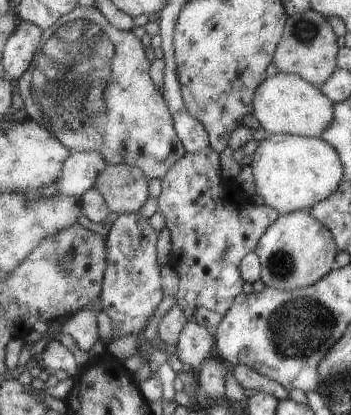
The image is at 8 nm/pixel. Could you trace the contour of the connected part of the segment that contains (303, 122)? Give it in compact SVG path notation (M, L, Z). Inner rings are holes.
M276 72L267 77L253 97L253 115L267 134L296 134L299 136L320 137L333 119L334 102L314 84L296 74Z

